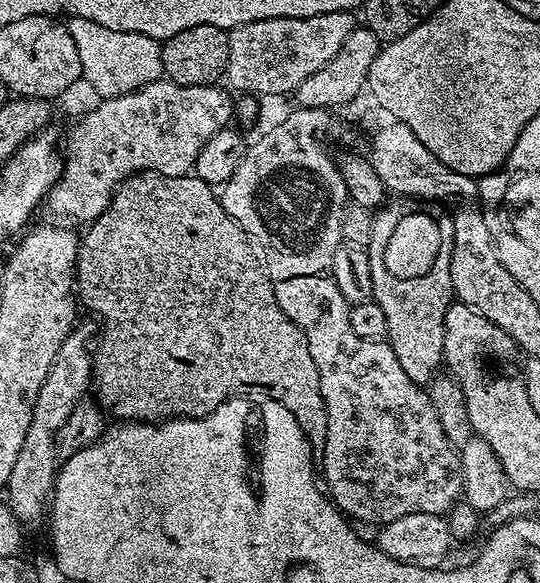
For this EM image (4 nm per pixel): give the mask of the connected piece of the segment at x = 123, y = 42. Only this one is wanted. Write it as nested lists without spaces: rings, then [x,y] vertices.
[[[70,17],[65,27],[80,54],[81,80],[87,81],[99,93],[99,98],[128,95],[148,83],[163,80],[162,46],[148,35],[108,31],[108,27],[100,27],[100,23],[92,23],[92,19],[83,17]]]

